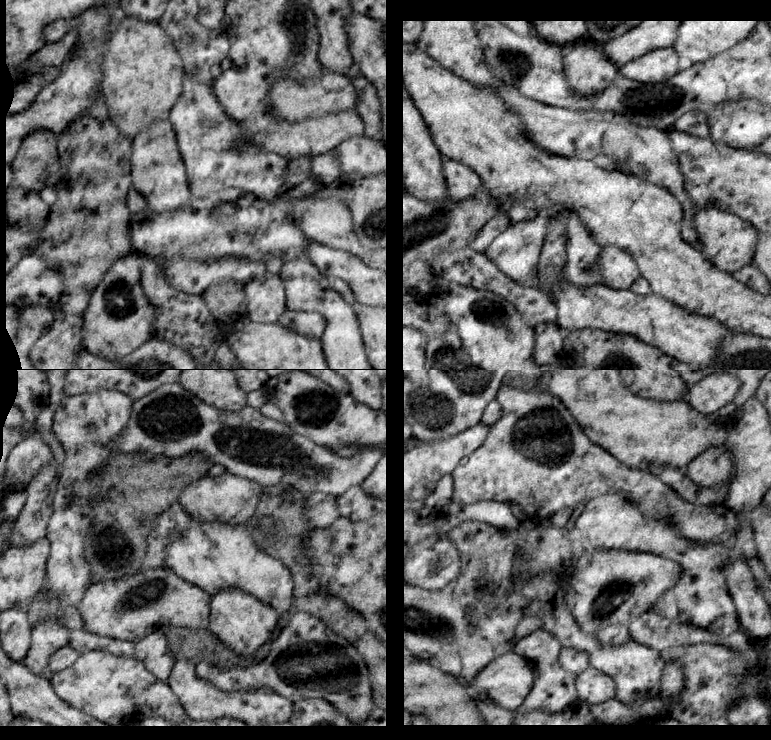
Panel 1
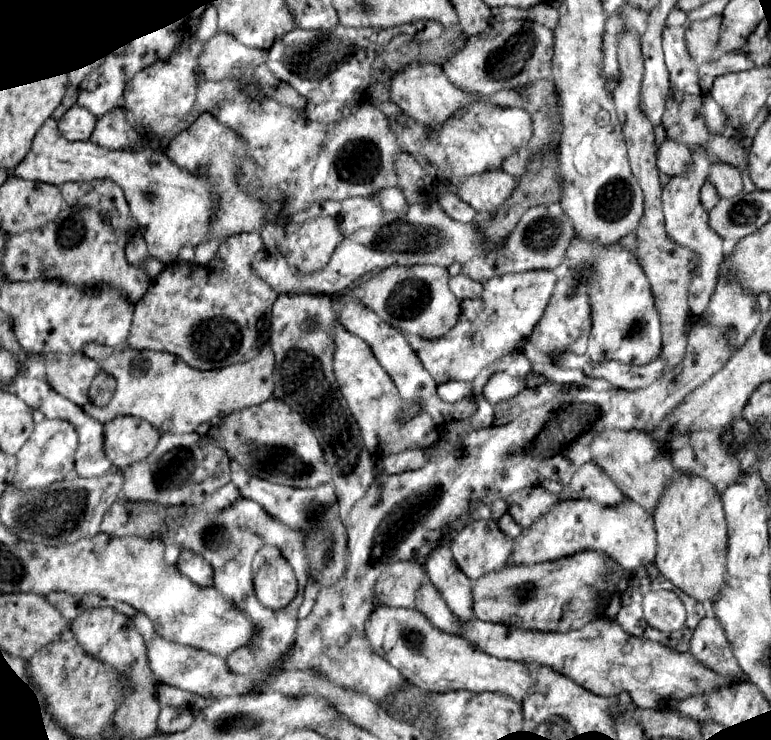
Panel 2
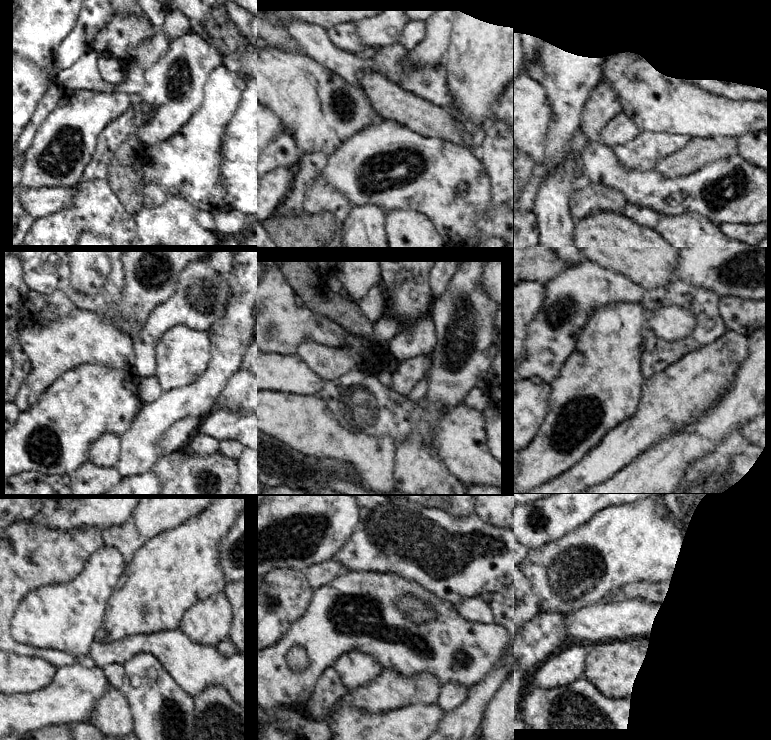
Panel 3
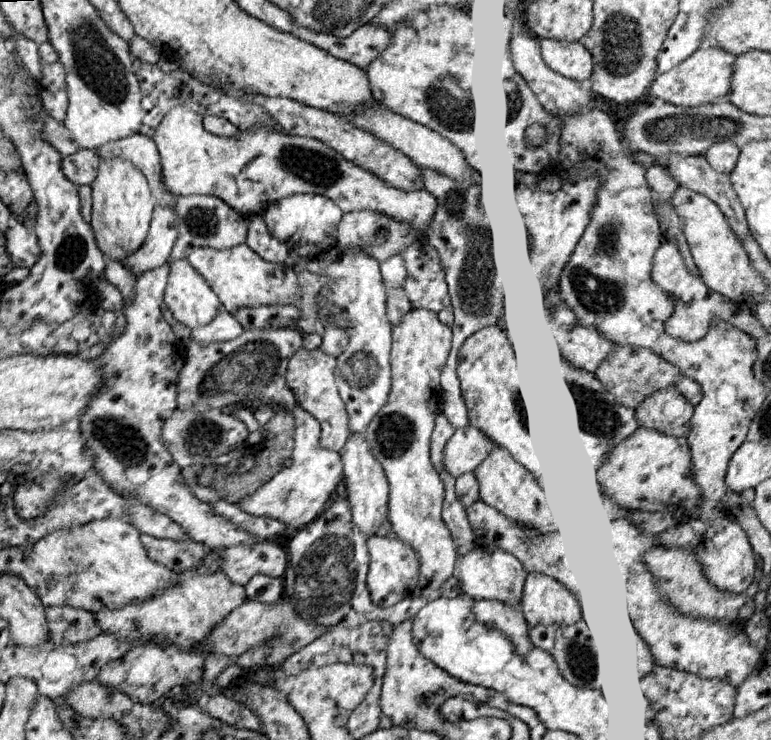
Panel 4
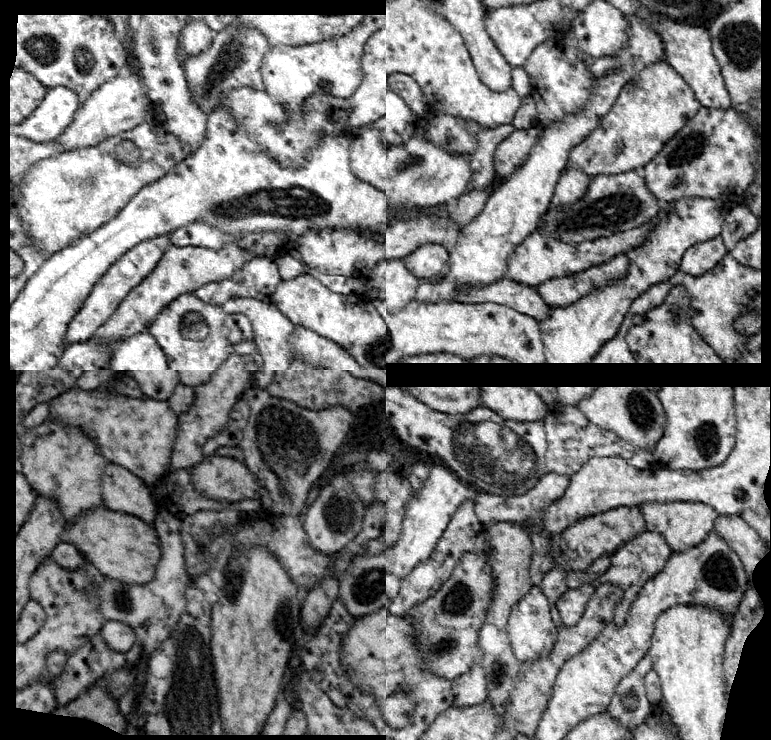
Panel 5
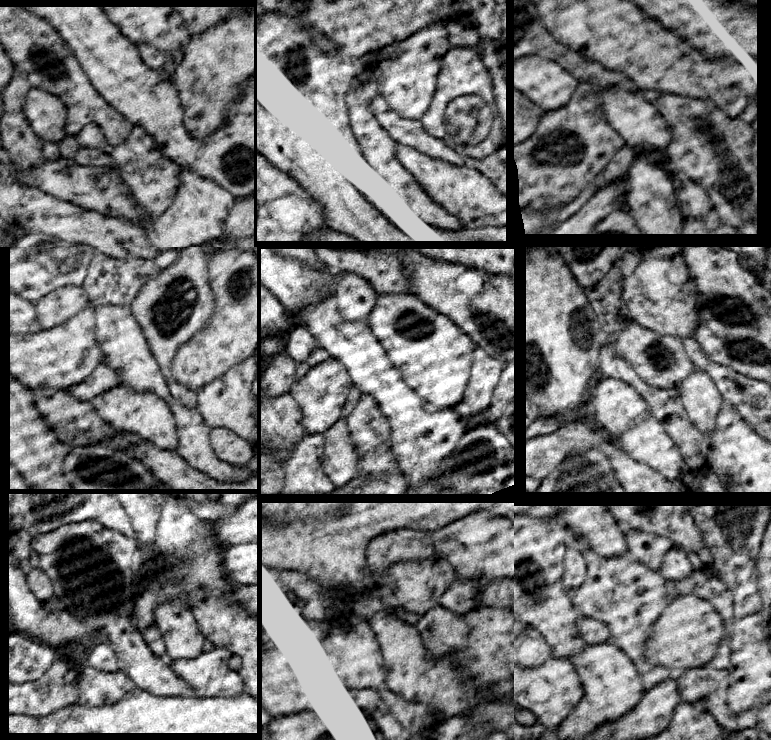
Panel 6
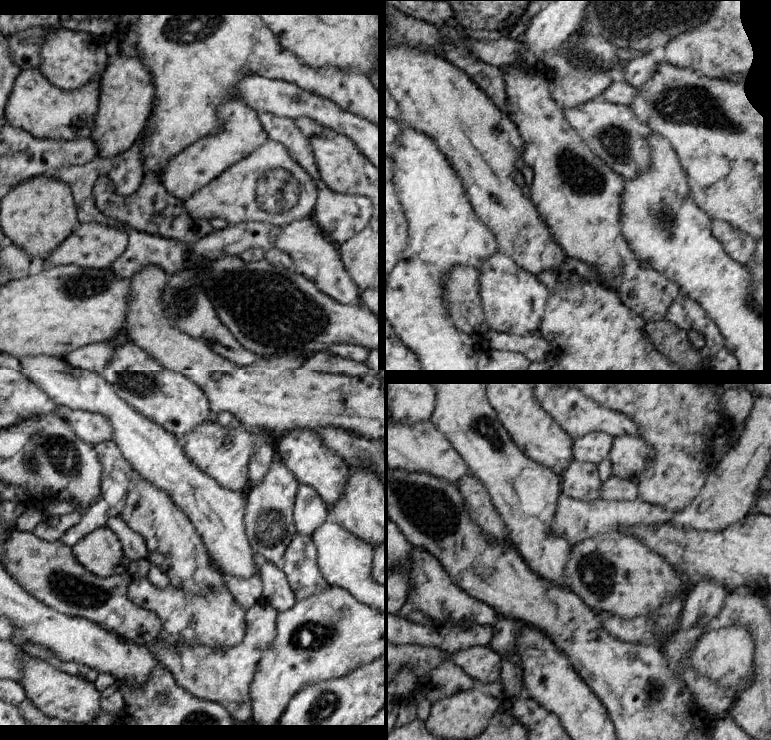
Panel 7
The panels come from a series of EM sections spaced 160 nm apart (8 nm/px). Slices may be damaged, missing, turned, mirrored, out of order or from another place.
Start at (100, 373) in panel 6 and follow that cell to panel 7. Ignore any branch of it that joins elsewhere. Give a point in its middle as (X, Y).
(393, 594)

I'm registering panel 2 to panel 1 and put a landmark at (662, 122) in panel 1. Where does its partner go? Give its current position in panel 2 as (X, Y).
(212, 710)

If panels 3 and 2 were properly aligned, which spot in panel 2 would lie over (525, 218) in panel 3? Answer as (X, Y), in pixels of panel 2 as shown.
(651, 411)

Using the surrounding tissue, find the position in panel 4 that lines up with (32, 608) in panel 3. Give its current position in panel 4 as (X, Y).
(717, 590)

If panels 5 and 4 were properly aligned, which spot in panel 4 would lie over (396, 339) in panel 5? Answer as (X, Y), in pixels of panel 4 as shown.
(398, 471)

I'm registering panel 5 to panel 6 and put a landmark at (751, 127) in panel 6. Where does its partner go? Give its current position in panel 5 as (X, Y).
(252, 92)

